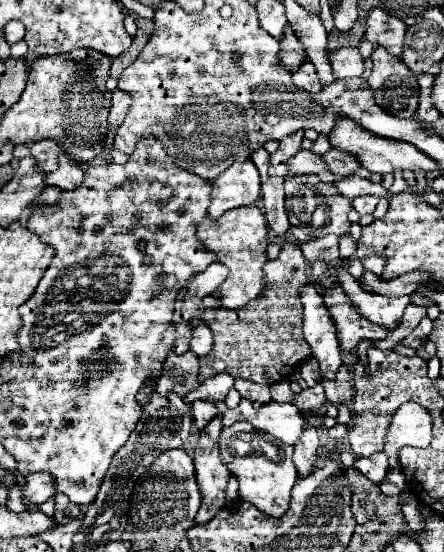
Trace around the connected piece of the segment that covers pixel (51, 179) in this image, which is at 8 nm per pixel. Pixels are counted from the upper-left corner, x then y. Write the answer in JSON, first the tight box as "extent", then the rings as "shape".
{"extent":[45,155,83,191],"shape":[[[61,155],[57,159],[57,163],[59,163],[59,167],[45,175],[45,185],[47,187],[59,187],[61,191],[77,189],[77,185],[81,185],[83,167],[81,165],[71,165],[67,155]]]}

